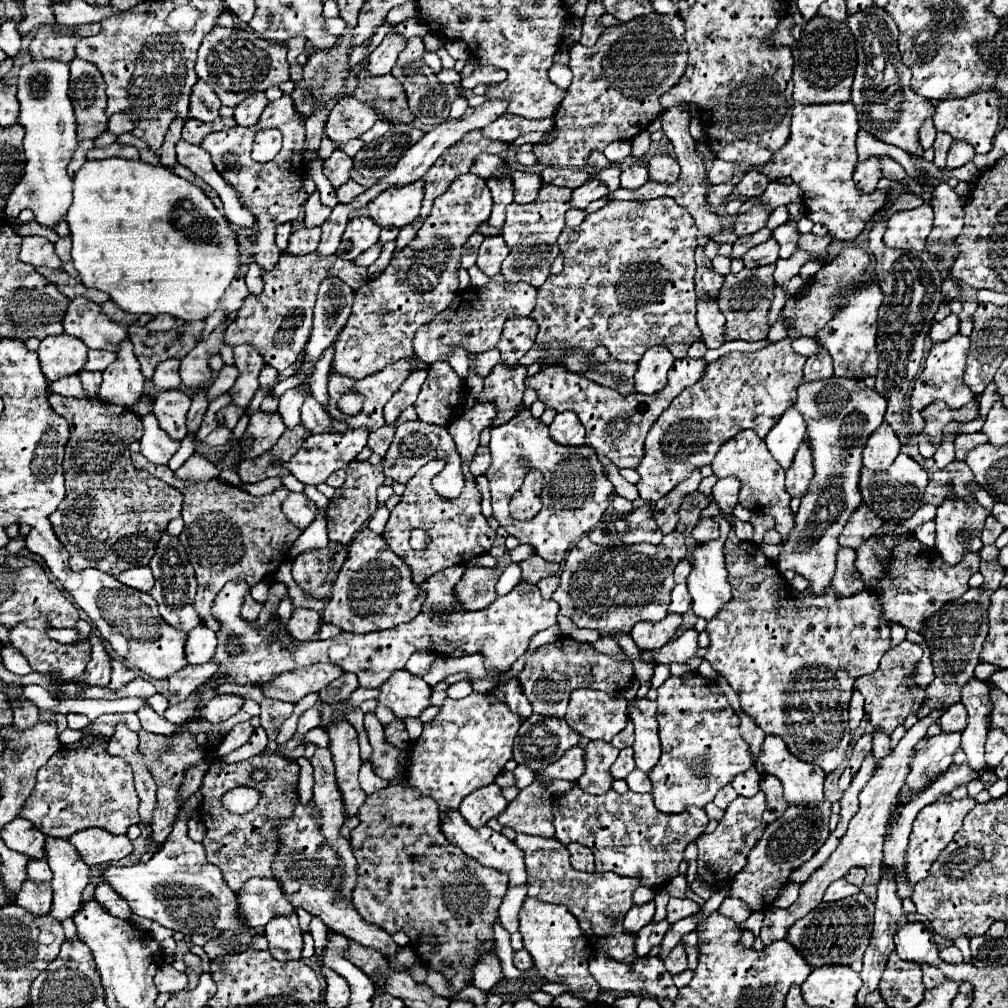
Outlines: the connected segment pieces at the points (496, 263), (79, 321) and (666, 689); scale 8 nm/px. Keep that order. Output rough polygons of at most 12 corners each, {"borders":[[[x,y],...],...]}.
{"borders":[[[501,235],[485,237],[477,267],[493,277],[509,255]],[[75,297],[63,319],[65,333],[89,349],[117,353],[127,329],[101,307]],[[715,681],[657,689],[655,807],[705,807],[753,765]]]}

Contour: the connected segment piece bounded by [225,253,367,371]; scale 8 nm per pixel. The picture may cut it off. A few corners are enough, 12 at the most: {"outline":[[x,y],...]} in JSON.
{"outline":[[281,253],[227,327],[277,371],[309,339],[319,283],[367,267],[317,253]]}

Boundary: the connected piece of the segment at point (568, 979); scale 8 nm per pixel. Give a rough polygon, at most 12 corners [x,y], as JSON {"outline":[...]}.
{"outline":[[527,897],[519,933],[545,981],[597,1001],[589,943],[565,905]]}

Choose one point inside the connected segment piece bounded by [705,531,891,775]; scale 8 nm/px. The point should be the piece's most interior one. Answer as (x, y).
(791, 657)

